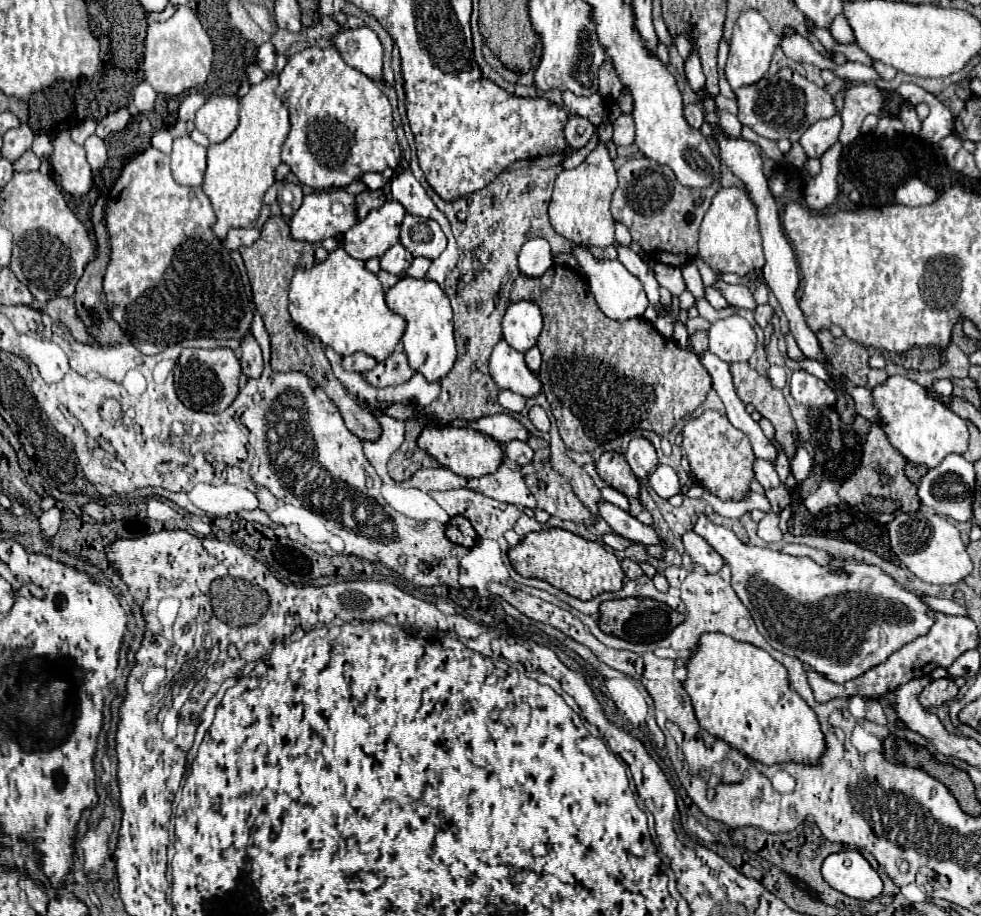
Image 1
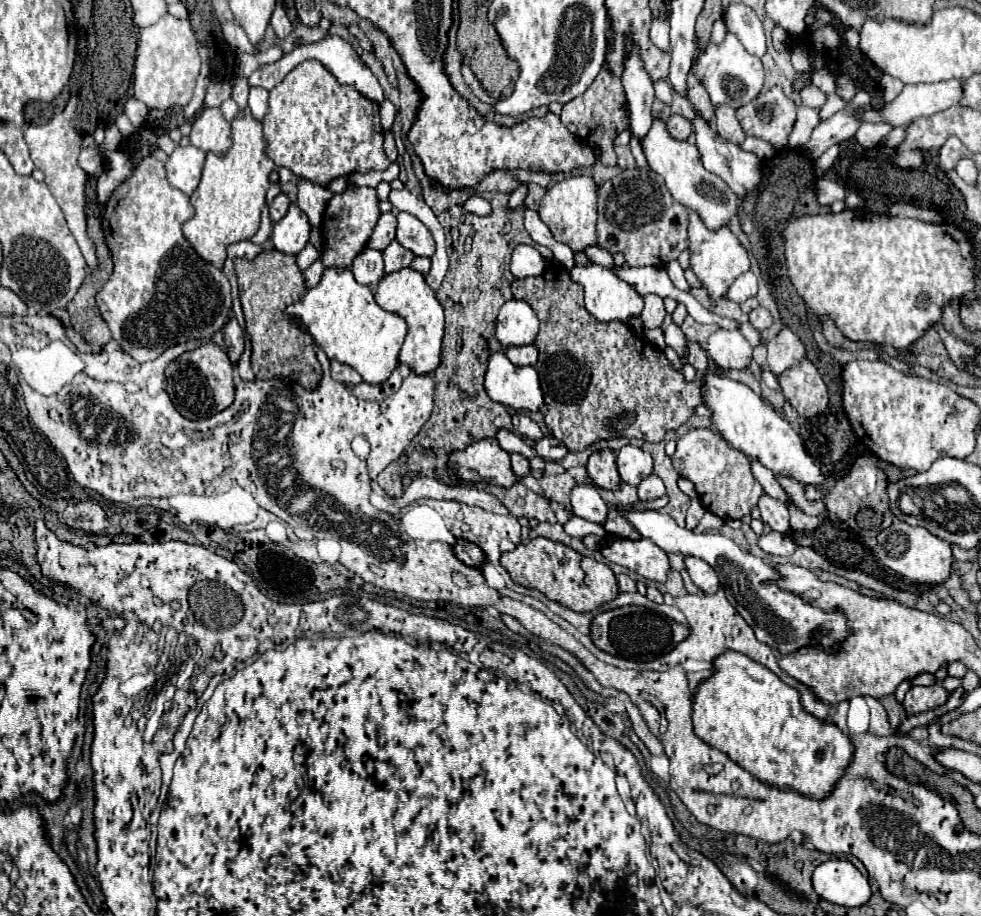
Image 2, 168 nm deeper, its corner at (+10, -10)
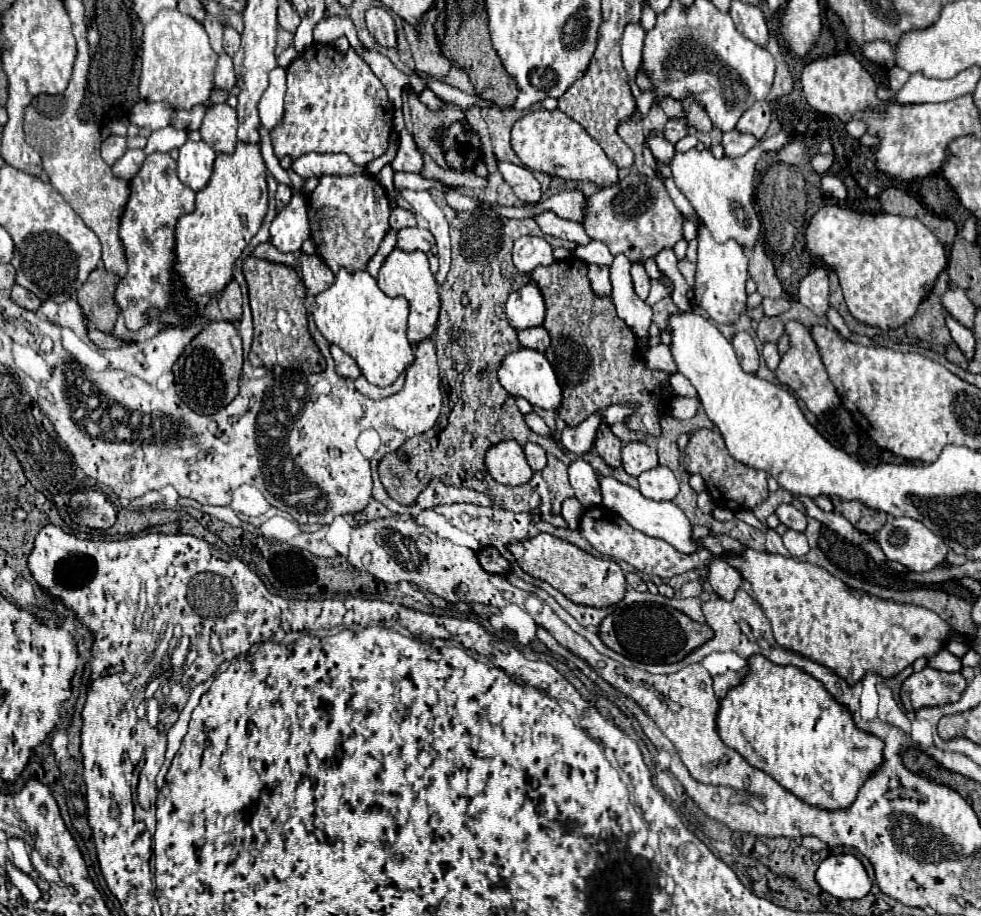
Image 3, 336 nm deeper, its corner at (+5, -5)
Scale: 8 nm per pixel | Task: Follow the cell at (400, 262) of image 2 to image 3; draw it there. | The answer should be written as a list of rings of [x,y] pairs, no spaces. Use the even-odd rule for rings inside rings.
[[[403,228],[397,234],[397,248],[405,250],[405,252],[429,252],[433,246],[433,234],[429,230],[421,230],[421,228]]]

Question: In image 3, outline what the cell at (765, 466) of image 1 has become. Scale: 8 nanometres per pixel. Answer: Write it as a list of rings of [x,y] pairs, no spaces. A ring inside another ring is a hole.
[[[779,504],[775,514],[781,520],[781,524],[785,524],[791,530],[803,532],[807,526],[807,516],[801,510],[797,510],[793,504]]]

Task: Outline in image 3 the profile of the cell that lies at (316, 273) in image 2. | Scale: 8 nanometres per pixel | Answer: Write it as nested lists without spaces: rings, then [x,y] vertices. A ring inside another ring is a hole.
[[[301,256],[301,276],[311,296],[317,296],[321,290],[327,290],[335,278],[321,256]]]

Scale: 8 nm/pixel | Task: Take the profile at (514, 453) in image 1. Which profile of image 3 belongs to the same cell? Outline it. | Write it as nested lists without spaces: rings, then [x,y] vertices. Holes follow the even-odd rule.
[[[529,442],[529,444],[523,446],[523,450],[525,450],[525,456],[527,456],[527,462],[529,462],[531,470],[543,470],[545,468],[547,458],[545,458],[545,450],[539,444]]]

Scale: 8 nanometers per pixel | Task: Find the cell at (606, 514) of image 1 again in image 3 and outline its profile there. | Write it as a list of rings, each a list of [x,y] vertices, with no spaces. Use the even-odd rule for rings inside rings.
[[[575,460],[569,466],[569,482],[575,490],[575,498],[585,510],[601,506],[601,488],[595,470],[585,460]]]

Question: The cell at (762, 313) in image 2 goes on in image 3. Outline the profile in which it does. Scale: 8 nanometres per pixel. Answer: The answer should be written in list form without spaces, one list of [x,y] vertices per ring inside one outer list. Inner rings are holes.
[[[765,298],[761,306],[763,306],[765,316],[779,316],[779,314],[783,314],[783,312],[787,312],[791,308],[791,302],[785,300],[785,298],[779,298],[779,300]]]

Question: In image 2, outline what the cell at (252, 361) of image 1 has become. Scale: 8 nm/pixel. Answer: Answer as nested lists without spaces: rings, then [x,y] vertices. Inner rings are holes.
[[[230,315],[230,319],[226,321],[226,325],[222,327],[222,333],[224,333],[224,343],[226,343],[228,357],[232,359],[232,363],[236,363],[240,359],[242,351],[244,351],[244,331],[238,325],[234,315]]]

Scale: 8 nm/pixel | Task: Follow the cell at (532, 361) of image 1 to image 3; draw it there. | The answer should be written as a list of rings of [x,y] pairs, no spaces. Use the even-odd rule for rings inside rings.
[[[535,326],[535,328],[527,328],[527,330],[519,330],[517,334],[519,344],[523,348],[531,348],[531,350],[541,350],[545,352],[545,348],[549,346],[549,334],[543,326]]]

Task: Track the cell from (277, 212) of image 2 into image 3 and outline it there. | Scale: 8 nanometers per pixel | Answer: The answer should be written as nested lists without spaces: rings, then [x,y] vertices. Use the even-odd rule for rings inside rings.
[[[279,184],[277,188],[277,194],[275,194],[275,202],[277,202],[277,212],[281,212],[287,204],[289,204],[289,198],[291,198],[291,188],[285,186],[285,184]]]

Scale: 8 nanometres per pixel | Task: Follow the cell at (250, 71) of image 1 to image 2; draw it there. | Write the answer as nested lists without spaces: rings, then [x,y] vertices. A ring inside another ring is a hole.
[[[250,87],[248,107],[256,121],[264,121],[264,115],[268,113],[268,91],[264,87]]]

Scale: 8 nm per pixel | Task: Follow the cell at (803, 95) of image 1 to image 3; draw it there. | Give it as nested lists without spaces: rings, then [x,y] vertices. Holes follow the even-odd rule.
[[[767,100],[755,102],[749,110],[745,110],[745,114],[739,118],[737,122],[737,130],[741,132],[751,132],[757,138],[763,138],[763,134],[767,132],[769,124],[771,124],[771,114],[773,108]]]

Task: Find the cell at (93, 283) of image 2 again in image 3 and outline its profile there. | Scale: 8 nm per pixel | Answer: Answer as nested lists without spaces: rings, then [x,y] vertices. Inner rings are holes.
[[[105,268],[93,270],[87,282],[77,292],[77,302],[83,308],[83,314],[93,322],[101,332],[111,334],[117,320],[117,306],[113,302],[113,292],[119,278]]]

